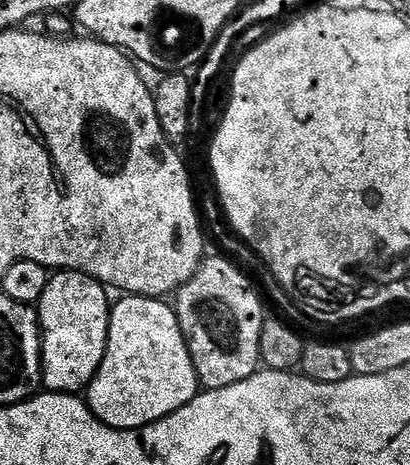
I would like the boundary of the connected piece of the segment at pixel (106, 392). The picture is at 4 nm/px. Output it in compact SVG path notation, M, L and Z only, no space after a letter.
M127 294L119 299L123 300L111 304L105 358L101 358L101 366L85 390L85 399L91 413L110 428L144 428L181 410L181 406L199 395L201 385L174 307L166 299L154 296Z

